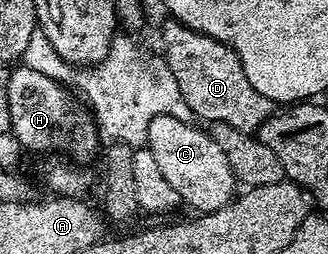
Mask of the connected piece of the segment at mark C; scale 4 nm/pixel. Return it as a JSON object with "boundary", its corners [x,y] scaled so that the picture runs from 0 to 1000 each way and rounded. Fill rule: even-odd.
{"boundary":[[[479,457],[451,496],[445,579],[470,618],[482,665],[494,673],[494,689],[518,720],[521,740],[534,740],[534,756],[546,760],[552,795],[561,807],[576,803],[604,839],[637,839],[662,831],[686,811],[689,799],[707,791],[723,713],[704,677],[701,646],[692,642],[692,614],[668,583],[668,567],[655,567],[649,543],[619,504],[613,512],[585,496],[576,480],[558,480],[540,461]]]}

